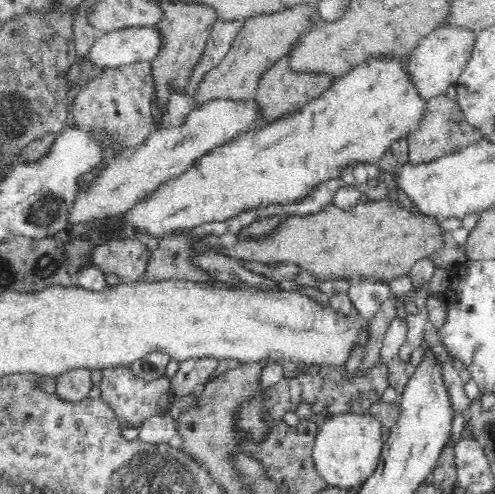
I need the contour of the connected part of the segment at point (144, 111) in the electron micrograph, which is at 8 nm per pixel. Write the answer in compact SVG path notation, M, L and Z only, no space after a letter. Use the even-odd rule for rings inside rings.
M136 61L107 68L98 78L90 80L74 97L74 123L80 123L84 129L92 129L100 137L108 131L118 137L118 141L122 141L125 148L141 145L155 129L150 112L153 92L150 62Z

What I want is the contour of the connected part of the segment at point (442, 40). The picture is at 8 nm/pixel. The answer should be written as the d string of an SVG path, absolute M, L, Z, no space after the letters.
M444 24L439 29L432 31L410 51L410 62L408 62L408 70L410 76L416 82L416 88L420 90L420 96L429 102L431 98L443 95L451 85L456 85L467 68L467 63L476 45L478 32L470 29L470 27L462 27Z

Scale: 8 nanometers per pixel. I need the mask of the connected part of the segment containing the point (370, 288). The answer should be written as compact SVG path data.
M353 280L347 289L353 310L364 320L371 320L377 314L382 303L393 296L388 287L390 286L382 282Z

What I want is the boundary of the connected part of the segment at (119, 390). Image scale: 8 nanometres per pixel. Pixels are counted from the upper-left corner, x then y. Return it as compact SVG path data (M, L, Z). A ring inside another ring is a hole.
M122 365L102 370L102 380L100 380L99 386L101 390L100 398L114 409L120 424L124 427L139 428L144 420L150 418L151 415L155 415L166 406L169 386L170 380L166 377L146 381L136 377L130 366Z

